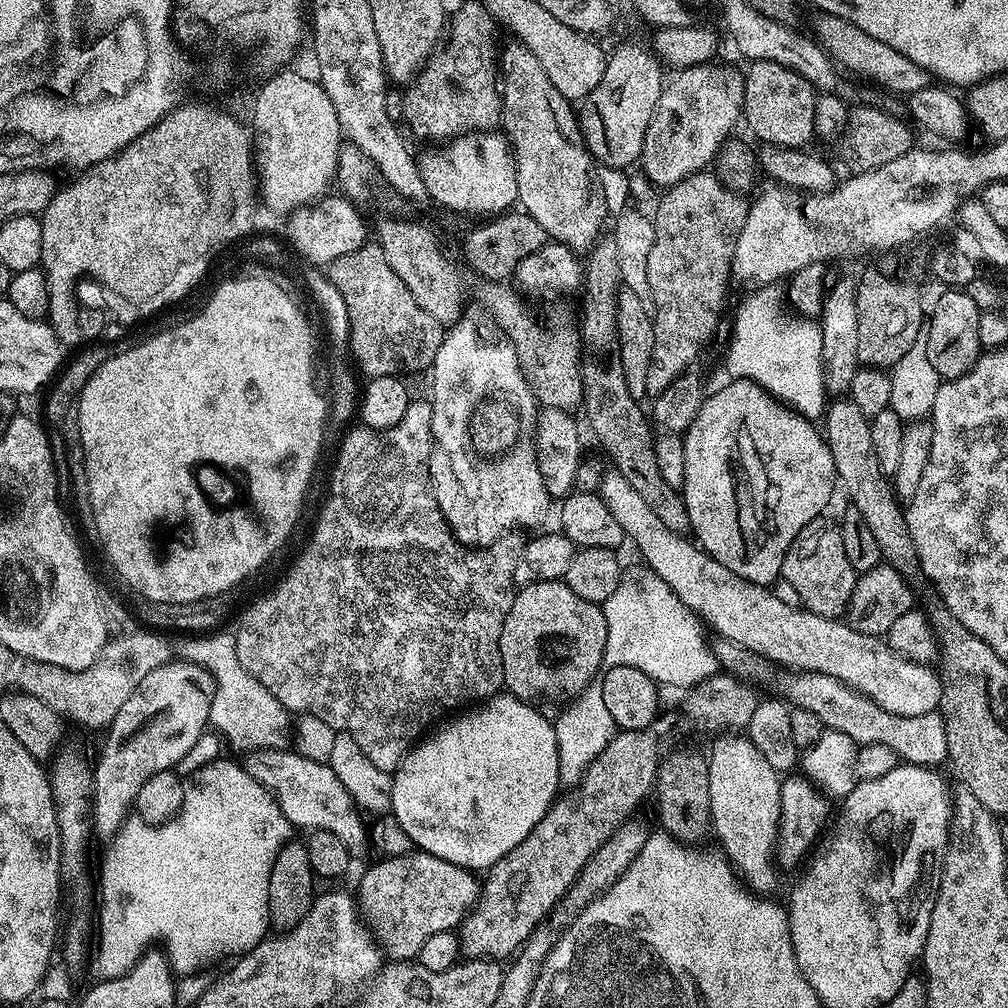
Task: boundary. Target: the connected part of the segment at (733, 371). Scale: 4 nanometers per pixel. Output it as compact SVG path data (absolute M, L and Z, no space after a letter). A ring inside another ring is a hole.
M760 286L753 296L748 296L740 304L736 312L736 321L732 324L732 341L728 344L728 357L724 360L724 368L729 377L737 380L752 380L765 390L795 409L807 420L816 422L825 415L826 393L824 391L824 367L822 366L822 334L819 323L815 319L784 309L786 292L780 286Z

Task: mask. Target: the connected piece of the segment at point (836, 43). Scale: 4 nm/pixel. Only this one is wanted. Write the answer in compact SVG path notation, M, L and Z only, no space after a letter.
M817 11L815 15L810 30L811 38L819 44L833 64L844 72L845 70L853 72L854 75L861 76L862 79L869 80L870 83L877 84L888 92L909 94L922 90L930 84L928 73L923 72L914 62L910 62L906 54L898 54L894 46L886 46L886 42L878 42L878 38L866 34L866 30L858 30L854 22L846 22L846 18L838 18L838 14Z

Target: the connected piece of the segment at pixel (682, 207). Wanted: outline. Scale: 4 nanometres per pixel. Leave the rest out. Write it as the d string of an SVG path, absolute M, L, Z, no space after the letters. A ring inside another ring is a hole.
M711 171L695 172L682 182L671 185L654 205L654 246L646 266L650 278L650 294L654 294L656 315L652 317L652 357L646 370L645 393L655 398L685 375L684 372L700 356L720 328L724 307L728 304L728 283L733 283L732 263L738 236L748 217L749 205L731 192L729 185Z

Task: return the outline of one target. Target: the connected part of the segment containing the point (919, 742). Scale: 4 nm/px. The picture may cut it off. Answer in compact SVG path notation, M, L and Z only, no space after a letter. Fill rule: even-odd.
M784 670L776 680L776 688L781 697L792 708L810 710L810 714L822 718L825 728L833 728L842 734L850 734L856 744L882 744L894 749L901 761L925 766L940 766L948 758L946 746L946 726L944 717L939 711L917 716L890 714L890 710L882 710L870 698L855 692L850 686L838 682L838 678L830 678L830 674L817 672L797 672Z

